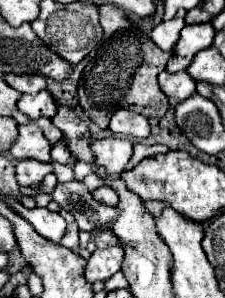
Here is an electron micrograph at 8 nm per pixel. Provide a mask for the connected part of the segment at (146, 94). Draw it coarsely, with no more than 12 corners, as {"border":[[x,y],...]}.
{"border":[[116,32],[88,58],[78,96],[103,129],[118,108],[168,98],[156,78],[170,52],[144,32]]}

